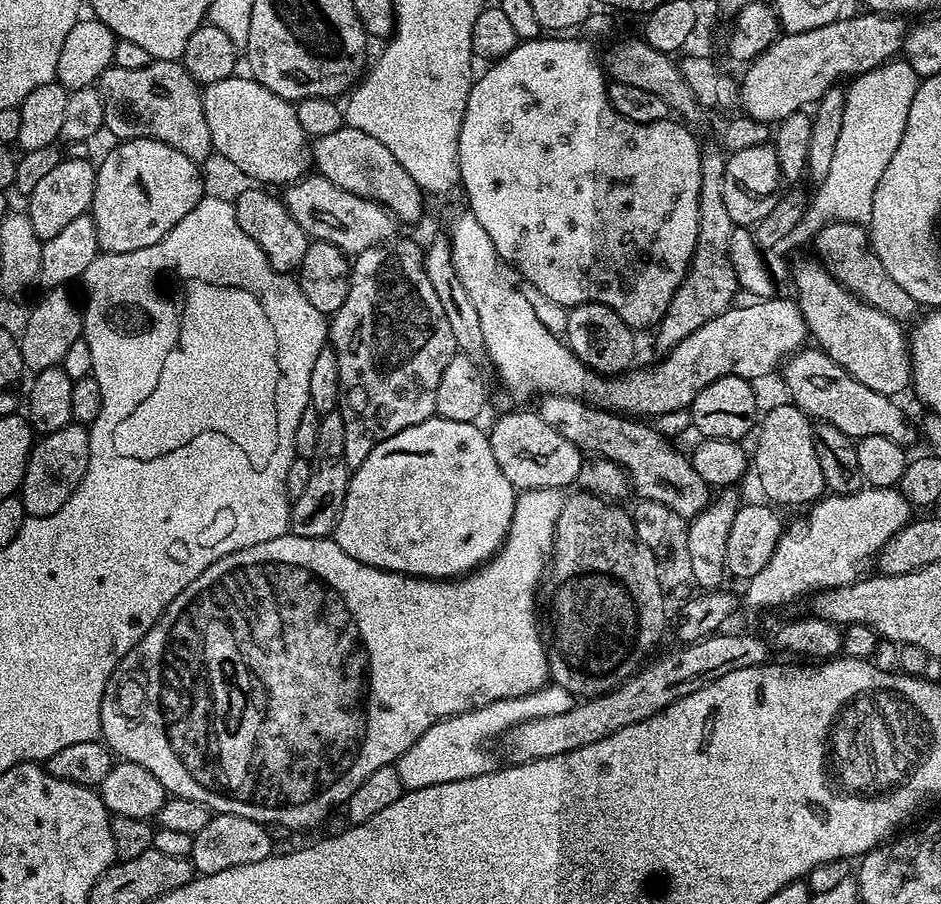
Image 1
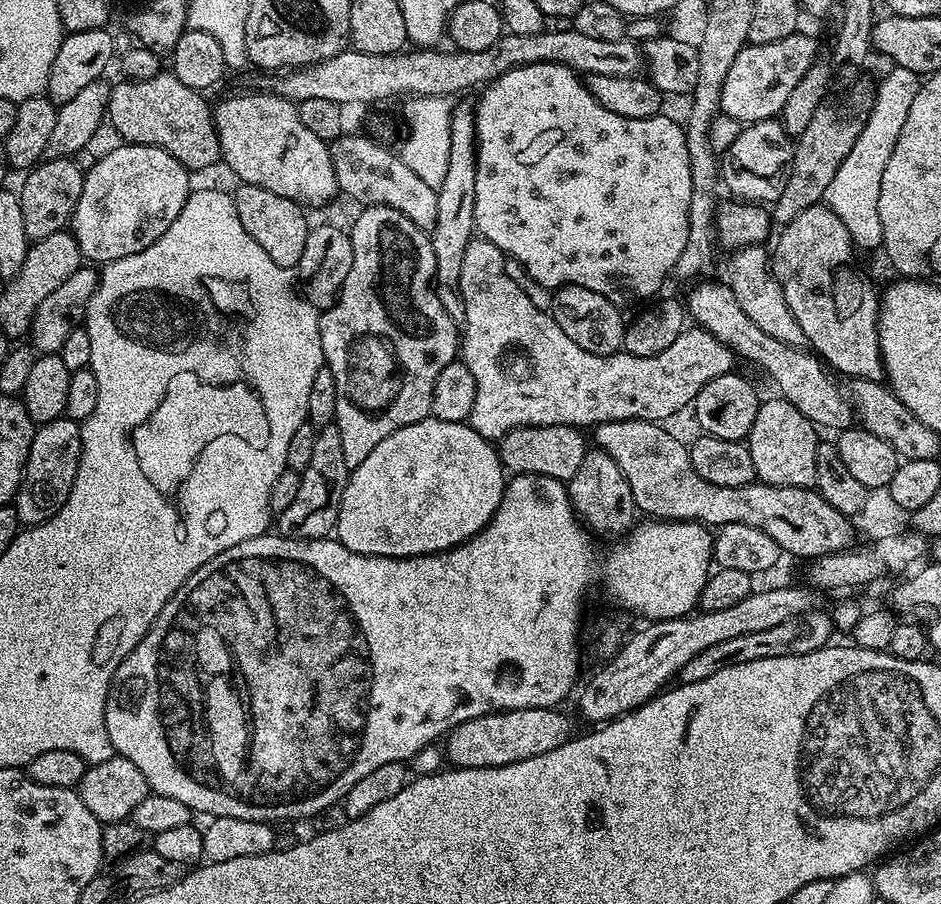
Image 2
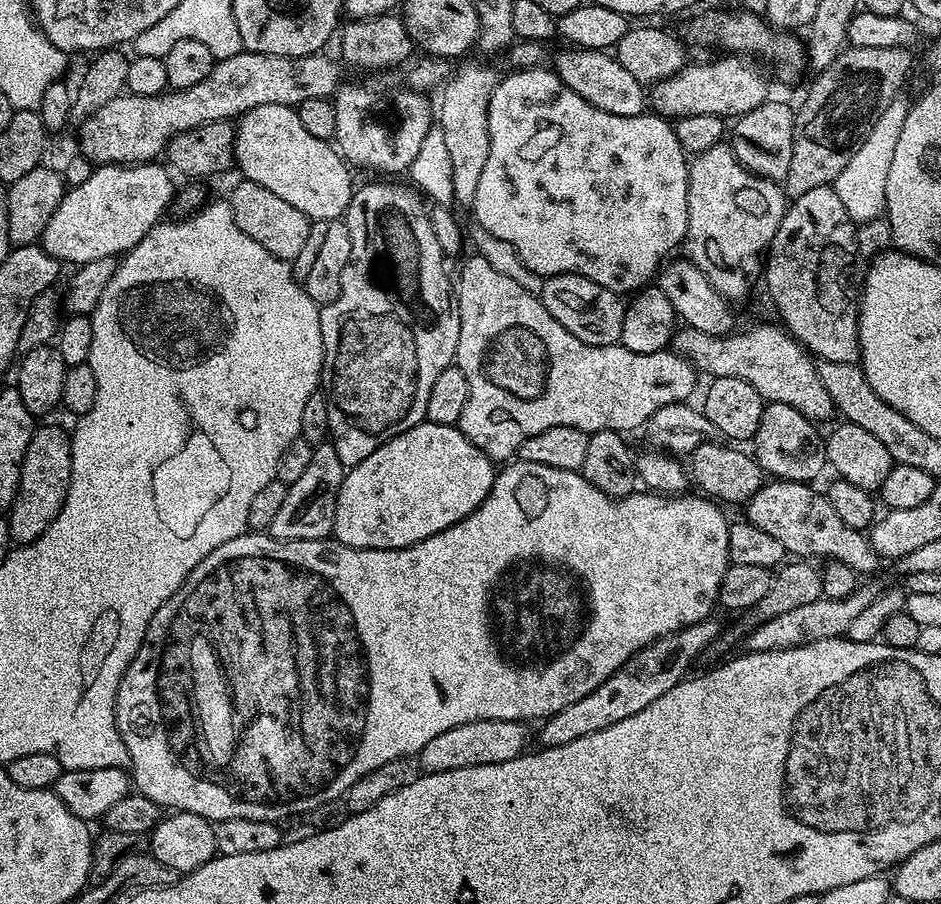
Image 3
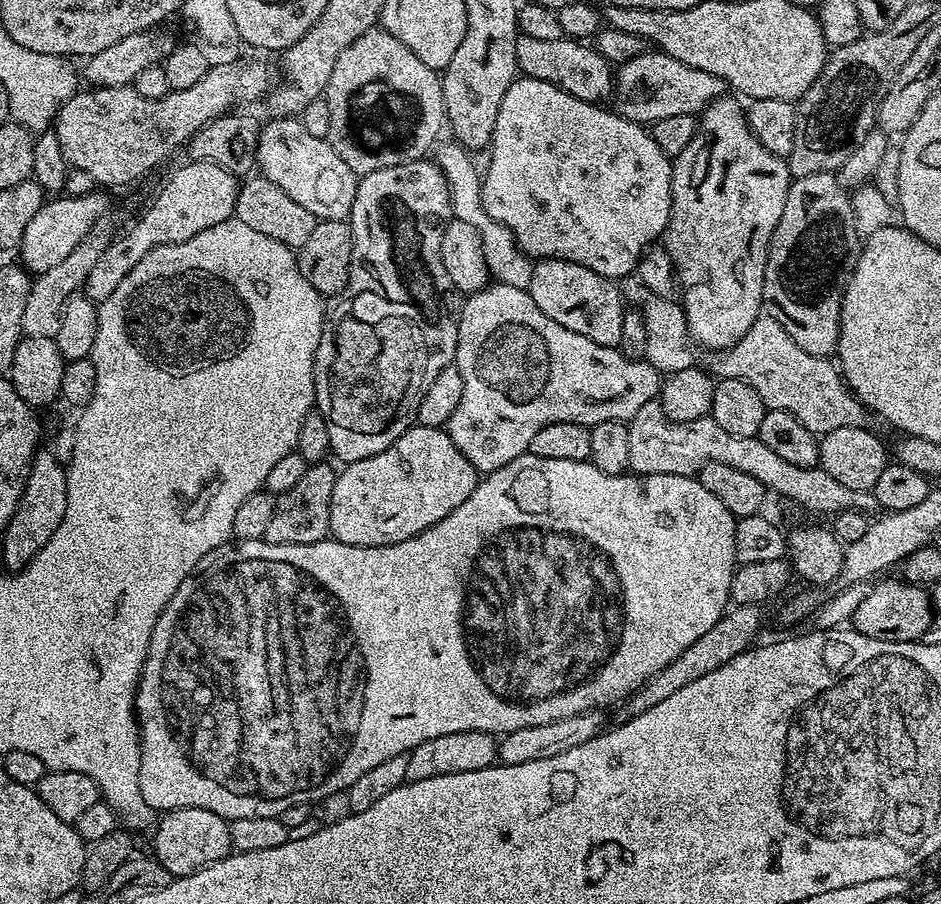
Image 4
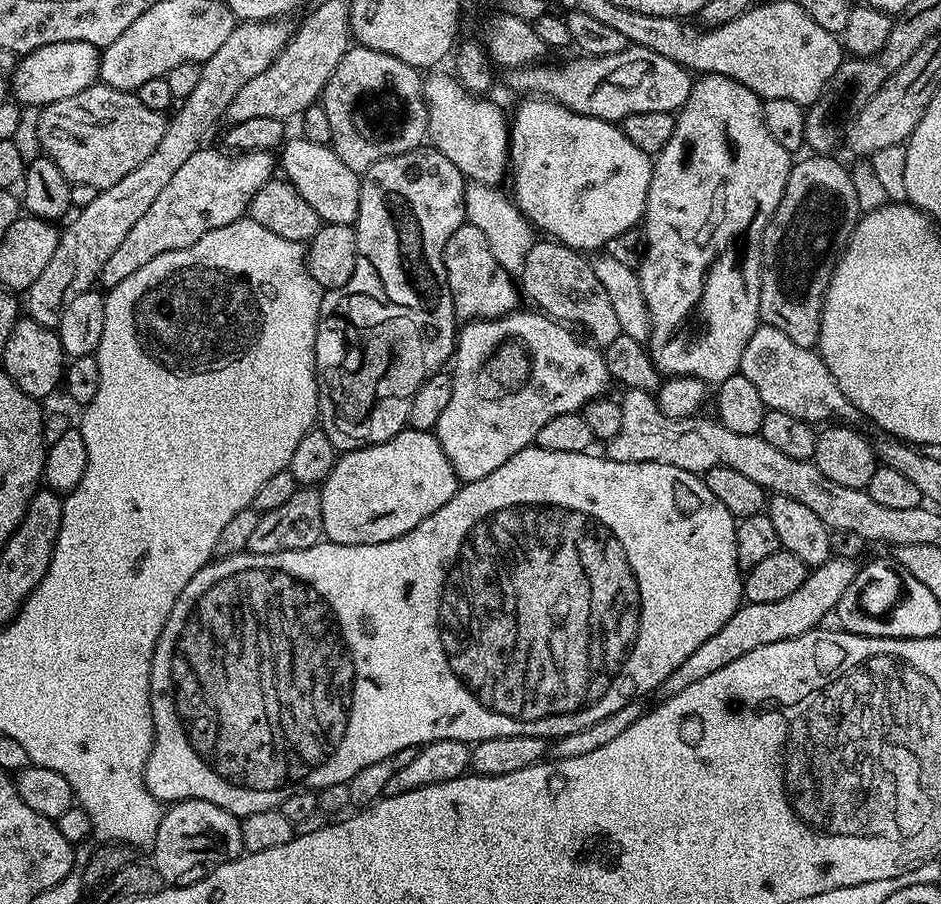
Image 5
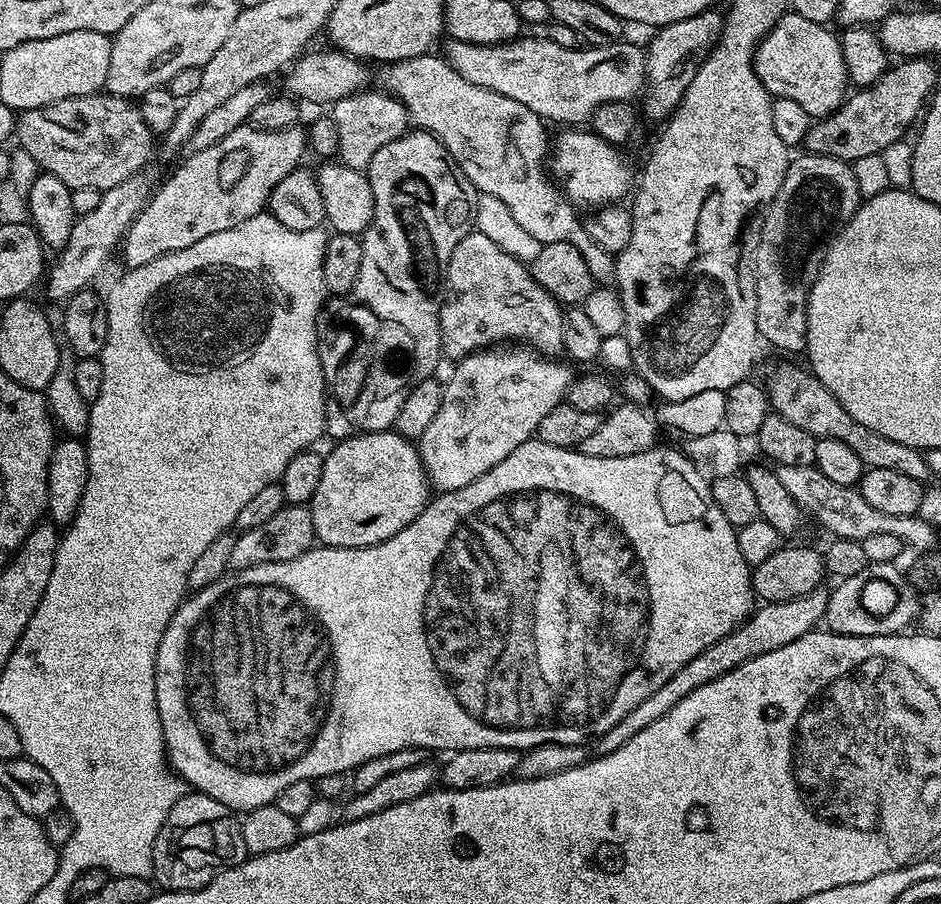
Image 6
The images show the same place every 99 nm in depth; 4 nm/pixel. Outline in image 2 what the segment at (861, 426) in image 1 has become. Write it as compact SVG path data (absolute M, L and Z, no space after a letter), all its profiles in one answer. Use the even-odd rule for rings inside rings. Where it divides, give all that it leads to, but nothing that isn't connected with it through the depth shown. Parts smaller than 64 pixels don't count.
M704 278L693 283L686 299L686 312L693 325L706 329L714 338L731 348L737 357L753 360L774 383L780 387L779 395L806 414L810 422L824 428L843 430L853 427L854 411L845 389L836 385L837 377L827 364L811 351L795 348L772 338L746 316L745 311L734 298L734 291L727 283ZM836 379L836 380L835 380ZM824 427L824 428L823 428Z

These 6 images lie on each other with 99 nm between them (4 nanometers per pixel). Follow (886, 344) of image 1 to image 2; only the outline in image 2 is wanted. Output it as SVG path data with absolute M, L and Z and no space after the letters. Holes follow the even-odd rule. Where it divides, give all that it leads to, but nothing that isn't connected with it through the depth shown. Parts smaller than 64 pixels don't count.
M821 202L803 210L793 221L779 229L780 237L770 248L771 266L774 278L782 286L786 305L802 326L810 342L810 348L833 373L845 378L883 381L884 359L880 353L880 296L878 288L871 284L856 269L854 243L850 230L842 226L842 218L834 214L828 205Z

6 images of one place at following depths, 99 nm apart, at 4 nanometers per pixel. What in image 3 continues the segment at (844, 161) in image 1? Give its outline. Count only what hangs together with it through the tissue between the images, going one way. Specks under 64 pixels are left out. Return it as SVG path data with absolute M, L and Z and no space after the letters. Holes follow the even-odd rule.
M904 98L892 100L890 106L882 110L870 134L858 146L856 153L836 178L834 187L838 198L842 198L842 206L846 206L846 214L850 214L850 218L857 225L861 226L870 220L877 220L885 213L886 177L890 174L890 161L894 159L898 137L902 134L902 122L906 122L909 107L909 101L904 101Z

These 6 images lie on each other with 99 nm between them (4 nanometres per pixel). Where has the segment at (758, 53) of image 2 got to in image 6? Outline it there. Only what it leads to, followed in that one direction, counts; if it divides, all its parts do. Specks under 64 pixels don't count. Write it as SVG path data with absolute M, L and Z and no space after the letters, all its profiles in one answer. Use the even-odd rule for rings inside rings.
M521 35L515 40L508 40L504 44L471 44L470 42L462 42L461 40L449 39L448 52L446 51L446 59L448 65L454 70L458 70L458 74L462 74L462 78L466 78L466 82L470 82L474 86L482 86L486 90L494 90L494 94L502 94L502 98L514 98L514 102L522 102L522 106L526 106L526 110L534 110L534 114L538 114L541 120L556 124L564 124L560 126L584 126L592 119L592 115L603 103L635 101L635 96L639 97L646 88L646 77L644 75L644 61L646 52L643 47L640 48L636 44L624 44L625 42L617 42L615 44L606 44L603 46L577 46L575 48L567 48L566 46L558 46L558 42L549 40L547 35L540 36Z

